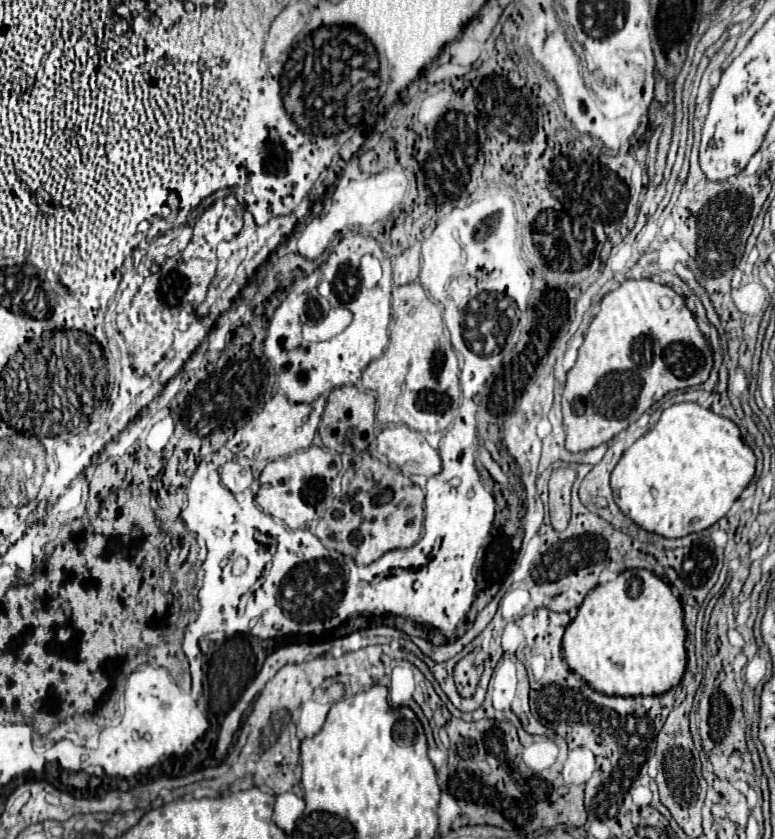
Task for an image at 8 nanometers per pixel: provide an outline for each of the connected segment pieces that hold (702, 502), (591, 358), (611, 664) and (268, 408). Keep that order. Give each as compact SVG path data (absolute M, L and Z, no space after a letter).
M674 403L662 411L658 423L626 449L612 471L612 491L620 511L650 533L676 539L714 525L740 497L754 477L756 457L742 441L740 429L730 419L704 409L698 403Z
M626 279L616 291L610 291L600 301L600 309L592 319L588 333L584 335L578 361L568 371L568 381L562 391L566 449L578 453L608 443L666 393L704 383L710 375L710 369L710 343L700 333L692 311L684 305L684 297L680 297L672 287L652 279Z
M632 569L620 573L614 581L598 585L584 597L578 615L566 627L562 637L564 659L568 667L584 677L592 689L606 695L660 695L676 687L686 671L686 629L684 613L678 597L670 587L646 569Z
M276 393L264 405L264 409L246 427L242 427L226 445L236 455L246 455L248 459L258 459L258 461L262 461L262 459L272 461L272 459L278 459L278 457L292 453L292 451L308 449L314 441L322 411L324 411L322 397L318 397L310 405L304 405L304 403L290 403L284 395Z

